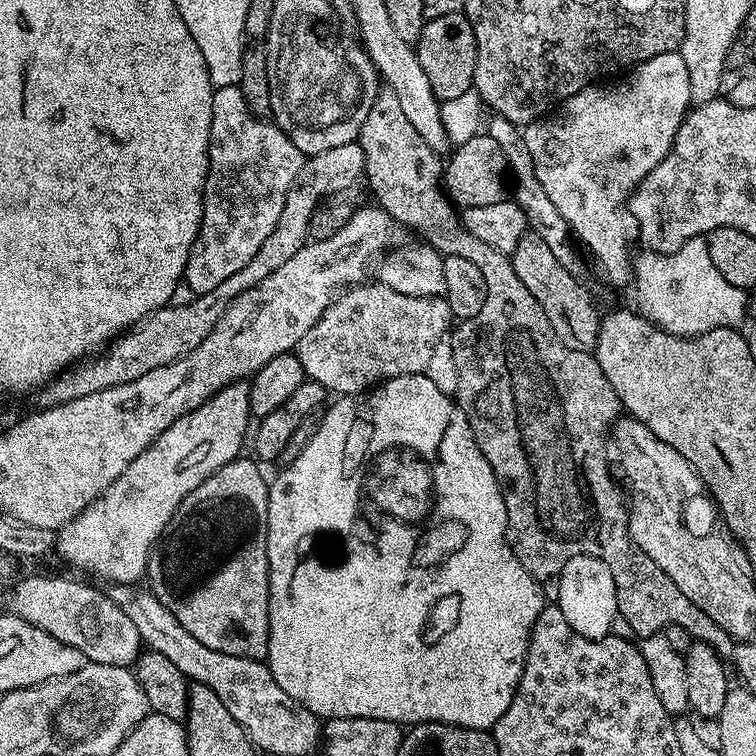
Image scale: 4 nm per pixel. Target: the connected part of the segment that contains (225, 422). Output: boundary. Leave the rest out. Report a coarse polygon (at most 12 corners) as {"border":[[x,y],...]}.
{"border":[[248,384],[182,414],[58,532],[68,564],[145,579],[156,539],[241,455]]}

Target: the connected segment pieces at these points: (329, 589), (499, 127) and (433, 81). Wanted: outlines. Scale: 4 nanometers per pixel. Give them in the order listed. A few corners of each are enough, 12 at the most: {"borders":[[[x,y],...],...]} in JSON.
{"borders":[[[451,395],[323,409],[268,485],[274,682],[490,730],[541,581]],[[493,115],[486,134],[502,146],[514,199],[531,235],[579,273],[566,218],[546,198],[523,131]],[[463,11],[425,20],[414,47],[437,100],[473,91]]]}

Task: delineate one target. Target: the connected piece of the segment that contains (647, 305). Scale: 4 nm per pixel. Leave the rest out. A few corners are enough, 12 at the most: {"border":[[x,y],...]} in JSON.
{"border":[[704,236],[634,260],[640,315],[675,336],[736,328],[748,292]]}

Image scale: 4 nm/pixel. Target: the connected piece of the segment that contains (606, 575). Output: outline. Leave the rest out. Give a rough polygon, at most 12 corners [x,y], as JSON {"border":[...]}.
{"border":[[575,555],[557,577],[572,630],[603,640],[619,619],[603,559]]}

